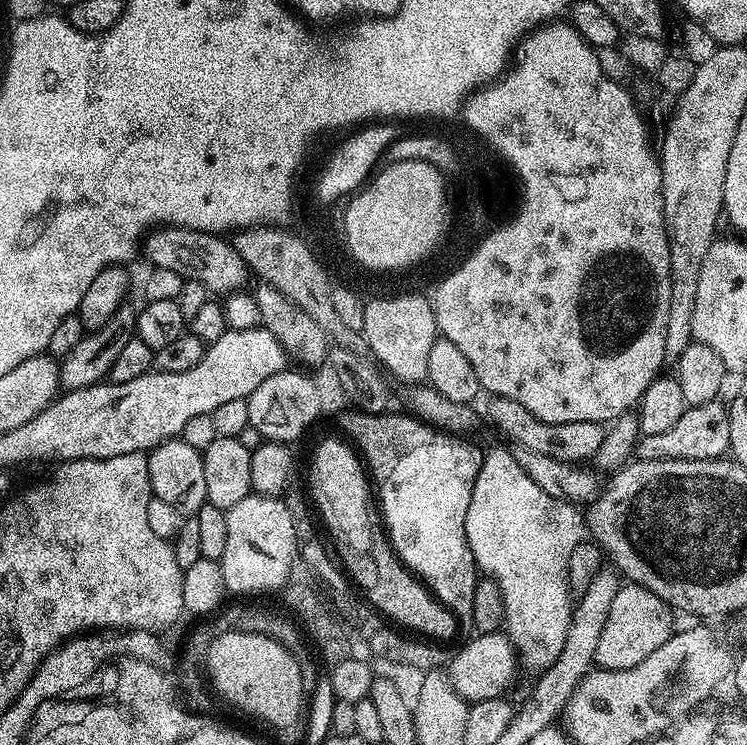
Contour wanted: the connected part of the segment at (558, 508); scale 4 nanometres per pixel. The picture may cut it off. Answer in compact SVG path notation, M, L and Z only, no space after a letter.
M500 446L491 452L484 453L484 465L482 470L478 470L478 478L474 482L474 494L470 498L470 510L466 510L466 538L470 550L476 559L477 569L485 577L498 586L498 590L502 590L502 602L504 603L503 627L506 629L506 635L512 641L513 649L518 657L519 663L524 664L528 668L536 668L543 670L551 666L553 662L562 653L563 643L566 642L567 631L570 630L572 611L574 607L574 597L568 586L568 563L570 562L570 553L574 551L574 546L578 546L581 540L586 536L586 520L582 515L581 509L575 504L568 504L565 500L554 498L550 494L546 494L546 490L542 490L542 486L534 483L534 478L530 478L526 474L526 470L522 470L522 466L518 466L518 462L514 462L514 458L510 458L507 447Z

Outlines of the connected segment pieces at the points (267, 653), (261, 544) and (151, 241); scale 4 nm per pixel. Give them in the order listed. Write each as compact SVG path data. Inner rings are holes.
M235 630L221 631L218 638L214 638L208 646L206 661L206 676L211 687L221 692L230 703L276 728L288 728L302 718L302 709L306 704L306 676L295 657L286 651L281 644L274 642L274 638L266 638L262 634L253 632L237 632Z
M250 495L227 509L226 554L218 561L225 589L232 592L267 594L284 587L298 560L295 524L283 499Z
M169 228L153 231L147 237L144 252L148 254L148 264L153 268L174 270L185 280L202 282L209 293L228 296L241 291L250 271L245 260L238 254L233 243L217 233L199 232L193 228Z

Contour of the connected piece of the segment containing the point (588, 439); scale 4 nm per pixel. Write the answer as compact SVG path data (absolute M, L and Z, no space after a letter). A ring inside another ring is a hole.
M492 396L488 404L488 420L504 435L505 441L513 440L521 446L527 446L538 454L546 454L546 458L558 458L558 462L580 464L591 461L602 444L606 431L605 425L598 422L542 422L542 418L534 418L526 406L514 402L514 398Z

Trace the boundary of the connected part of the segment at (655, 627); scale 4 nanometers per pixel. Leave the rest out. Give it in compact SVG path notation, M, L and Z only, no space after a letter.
M624 582L619 585L613 602L610 603L609 614L602 628L601 638L595 656L595 663L602 668L624 670L630 666L638 666L642 658L650 658L662 642L672 637L674 610L665 600L658 598L654 590L641 584Z

